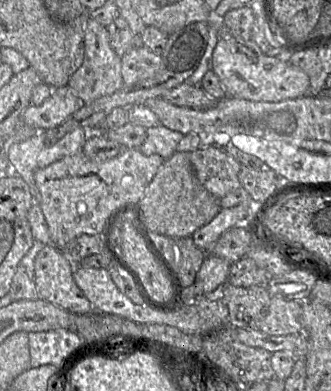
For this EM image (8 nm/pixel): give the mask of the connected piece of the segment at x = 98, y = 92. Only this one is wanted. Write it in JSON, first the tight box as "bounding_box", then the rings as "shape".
{"bounding_box":[68,17,123,104],"shape":[[[89,17],[85,29],[83,63],[70,77],[68,86],[78,96],[80,104],[83,104],[113,94],[123,85],[121,57],[111,46],[108,30],[95,19]]]}

